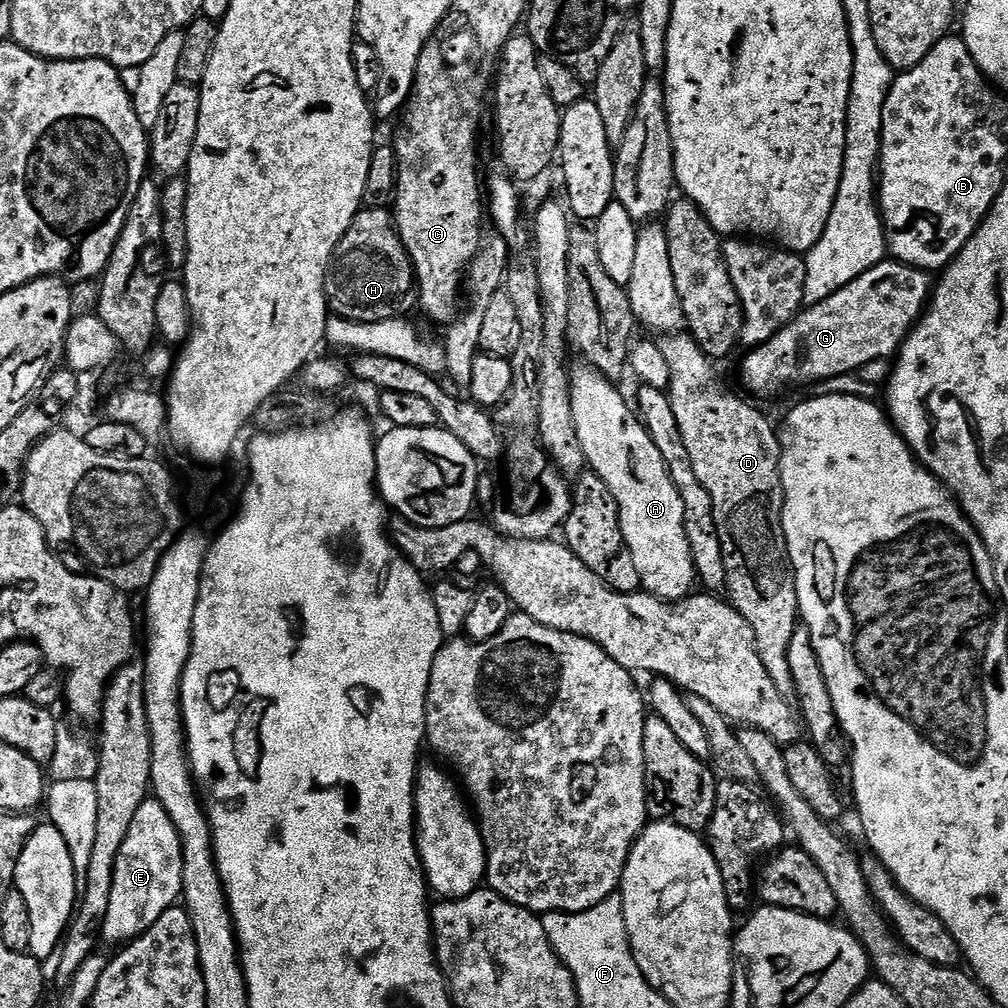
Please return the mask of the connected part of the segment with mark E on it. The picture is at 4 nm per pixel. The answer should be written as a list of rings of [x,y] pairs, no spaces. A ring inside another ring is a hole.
[[[154,798],[146,799],[138,806],[138,814],[134,814],[134,822],[126,830],[126,842],[118,850],[118,862],[114,862],[114,882],[110,886],[110,906],[102,923],[102,936],[115,946],[135,940],[148,931],[149,924],[169,915],[168,907],[181,896],[180,837],[164,807]]]

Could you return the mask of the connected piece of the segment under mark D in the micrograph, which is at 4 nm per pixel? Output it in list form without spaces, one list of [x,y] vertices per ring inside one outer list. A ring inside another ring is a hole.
[[[675,332],[663,335],[658,341],[662,354],[665,355],[666,362],[670,365],[671,382],[668,387],[669,400],[674,409],[674,416],[678,420],[679,432],[682,434],[683,445],[686,448],[687,457],[691,460],[691,465],[694,466],[694,474],[697,475],[699,482],[703,488],[710,494],[712,506],[712,523],[713,528],[719,536],[719,544],[722,546],[723,566],[725,575],[725,589],[728,588],[727,597],[732,607],[737,608],[742,616],[760,616],[762,624],[772,624],[770,628],[774,632],[795,632],[798,622],[799,608],[797,606],[796,587],[795,585],[788,585],[786,590],[786,574],[788,575],[788,556],[787,556],[787,542],[786,532],[788,528],[784,528],[785,518],[781,517],[780,513],[780,494],[781,488],[781,446],[780,437],[777,427],[754,406],[749,406],[748,403],[742,399],[726,393],[725,386],[716,379],[716,370],[713,366],[715,364],[713,359],[709,357],[700,347],[693,337],[686,332]]]

